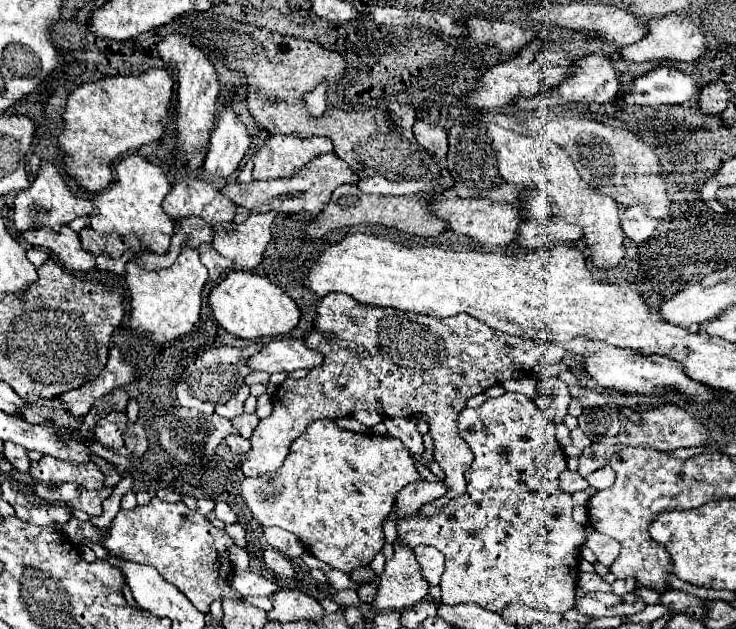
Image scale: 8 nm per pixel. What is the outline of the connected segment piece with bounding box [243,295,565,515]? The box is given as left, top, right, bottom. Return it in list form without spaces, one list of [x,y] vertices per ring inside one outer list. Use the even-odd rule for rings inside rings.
[[[325,295],[317,303],[317,325],[305,343],[311,349],[317,349],[325,355],[319,367],[313,367],[305,379],[287,379],[283,385],[277,387],[283,395],[273,395],[273,413],[259,421],[251,435],[251,451],[247,453],[247,461],[243,463],[245,477],[259,477],[263,473],[271,473],[279,469],[289,453],[289,445],[297,439],[305,427],[317,419],[337,419],[337,417],[351,417],[355,411],[377,411],[381,417],[413,417],[417,413],[429,415],[431,431],[439,429],[439,465],[445,473],[445,483],[449,491],[429,503],[423,505],[423,515],[433,515],[441,505],[449,499],[465,493],[465,471],[473,463],[473,453],[459,437],[457,429],[457,415],[465,409],[467,401],[487,391],[493,385],[499,385],[507,379],[519,379],[531,373],[537,365],[551,365],[559,363],[565,357],[565,349],[553,341],[541,339],[521,339],[497,329],[491,329],[483,321],[467,313],[459,313],[453,317],[437,319],[419,313],[407,313],[393,307],[365,307],[357,303],[349,295]]]

